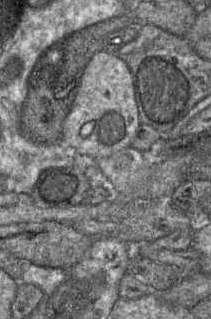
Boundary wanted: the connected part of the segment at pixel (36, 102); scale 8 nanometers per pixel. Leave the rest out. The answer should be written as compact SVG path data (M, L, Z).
M121 16L77 30L54 43L42 53L29 80L28 93L21 113L21 131L32 142L62 143L62 125L78 91L80 79L92 56L103 49L103 39L128 26L140 26L135 17Z

